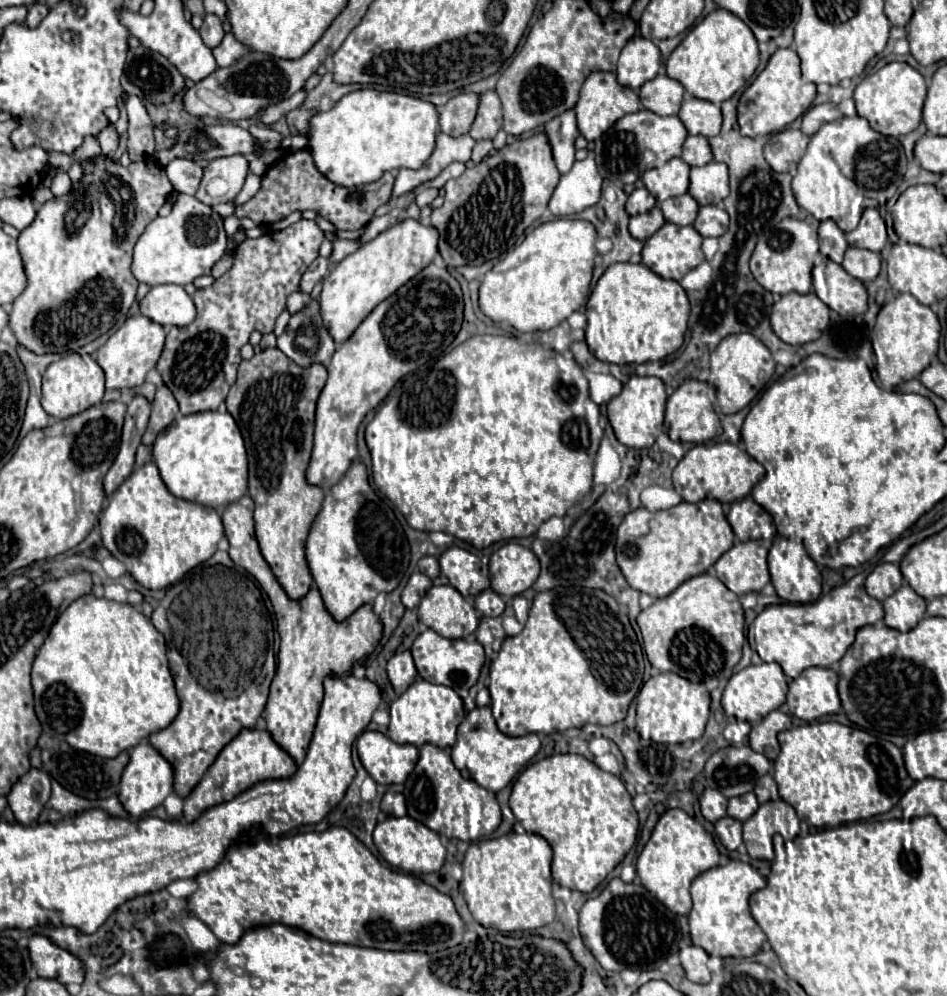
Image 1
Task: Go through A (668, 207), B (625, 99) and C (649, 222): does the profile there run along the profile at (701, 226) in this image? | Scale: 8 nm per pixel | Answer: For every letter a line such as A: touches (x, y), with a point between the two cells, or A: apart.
A: touches (697, 215)
B: apart
C: apart

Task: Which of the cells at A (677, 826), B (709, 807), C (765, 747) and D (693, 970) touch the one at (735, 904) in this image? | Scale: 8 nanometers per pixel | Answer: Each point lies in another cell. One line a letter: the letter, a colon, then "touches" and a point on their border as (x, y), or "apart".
A: touches (693, 881)
B: apart
C: apart
D: touches (699, 946)

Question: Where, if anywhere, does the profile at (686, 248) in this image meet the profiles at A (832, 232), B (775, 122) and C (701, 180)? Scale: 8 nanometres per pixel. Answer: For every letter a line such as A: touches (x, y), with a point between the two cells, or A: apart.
A: apart
B: apart
C: apart

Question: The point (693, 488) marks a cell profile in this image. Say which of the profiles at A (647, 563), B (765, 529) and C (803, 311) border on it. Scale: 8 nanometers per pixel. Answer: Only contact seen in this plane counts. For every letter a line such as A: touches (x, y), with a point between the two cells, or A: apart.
A: touches (705, 499)
B: touches (739, 499)
C: apart

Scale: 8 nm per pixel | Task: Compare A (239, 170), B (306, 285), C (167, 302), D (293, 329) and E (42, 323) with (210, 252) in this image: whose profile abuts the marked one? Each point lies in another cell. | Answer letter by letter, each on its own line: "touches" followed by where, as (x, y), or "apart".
A: touches (201, 201)
B: apart
C: touches (168, 282)
D: apart
E: touches (133, 249)

